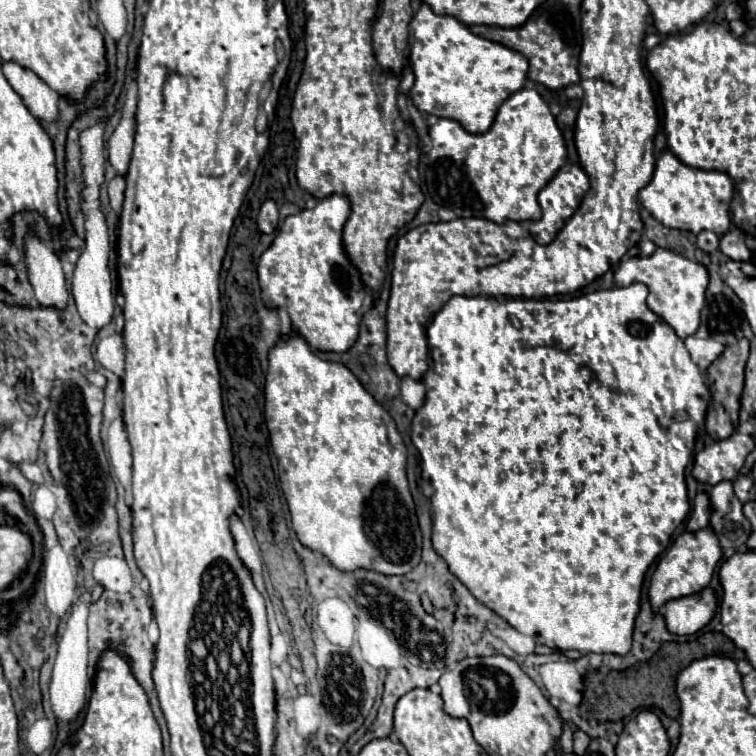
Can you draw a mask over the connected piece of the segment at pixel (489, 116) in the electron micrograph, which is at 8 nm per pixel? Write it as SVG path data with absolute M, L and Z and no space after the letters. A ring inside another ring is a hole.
M422 4L410 22L414 42L410 48L410 64L414 70L414 86L410 98L424 114L450 118L460 122L468 132L486 132L500 104L526 84L528 60L498 42L472 34L454 16L438 16L428 4Z

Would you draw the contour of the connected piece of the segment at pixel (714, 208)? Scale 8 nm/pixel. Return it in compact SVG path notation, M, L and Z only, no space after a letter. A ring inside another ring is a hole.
M662 150L656 160L654 176L650 184L640 190L638 198L640 204L664 226L686 230L692 234L698 234L700 230L712 230L720 236L730 226L732 194L734 194L734 182L728 174L716 170L690 168L682 164L670 150Z

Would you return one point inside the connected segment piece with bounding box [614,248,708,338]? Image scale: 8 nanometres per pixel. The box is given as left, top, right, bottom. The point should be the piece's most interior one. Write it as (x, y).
(677, 285)

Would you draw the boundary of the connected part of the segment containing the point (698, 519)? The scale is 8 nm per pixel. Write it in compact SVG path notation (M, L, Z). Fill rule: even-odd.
M700 492L694 498L694 506L692 506L692 514L686 522L686 530L698 532L698 530L706 528L708 524L710 524L710 500L706 498L706 492Z

